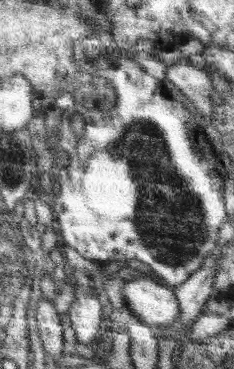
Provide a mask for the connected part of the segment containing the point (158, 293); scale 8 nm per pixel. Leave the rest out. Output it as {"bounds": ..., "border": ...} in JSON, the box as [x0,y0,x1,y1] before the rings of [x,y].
{"bounds":[121,277,183,325],"border":[[[138,277],[125,280],[121,289],[126,309],[144,324],[165,325],[183,314],[175,290],[166,284],[162,286],[161,281]]]}

